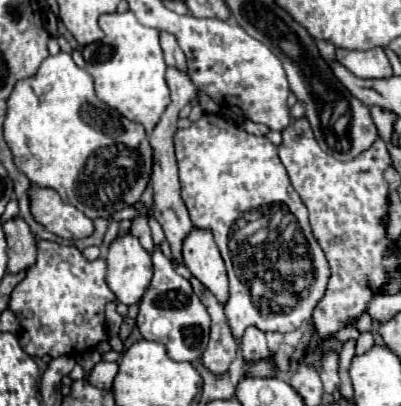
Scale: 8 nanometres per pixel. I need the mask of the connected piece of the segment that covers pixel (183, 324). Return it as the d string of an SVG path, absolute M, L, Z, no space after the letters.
M149 219L149 225L151 225L153 241L155 241L155 249L151 253L155 275L153 275L151 287L145 291L145 295L139 303L137 327L143 335L143 339L163 343L173 361L195 361L203 355L203 351L207 347L211 317L209 317L205 305L193 293L191 283L187 279L183 279L179 273L175 273L169 259L161 253L159 245L165 241L165 233L163 233L161 225L155 219Z

